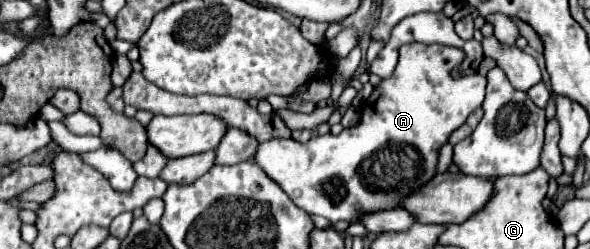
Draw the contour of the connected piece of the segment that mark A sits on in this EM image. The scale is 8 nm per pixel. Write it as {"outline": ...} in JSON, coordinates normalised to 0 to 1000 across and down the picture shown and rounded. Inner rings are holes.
{"outline":[[[692,177],[678,193],[678,241],[668,297],[634,345],[627,394],[614,426],[610,490],[597,514],[580,522],[573,546],[549,538],[529,546],[519,578],[495,554],[461,554],[437,586],[437,667],[468,723],[478,763],[522,859],[549,867],[559,892],[607,892],[617,859],[668,843],[681,827],[681,803],[712,763],[739,707],[742,610],[759,546],[790,490],[790,474],[820,410],[824,313],[797,297],[780,321],[763,305],[766,273],[780,265],[786,209],[749,177]]]}

